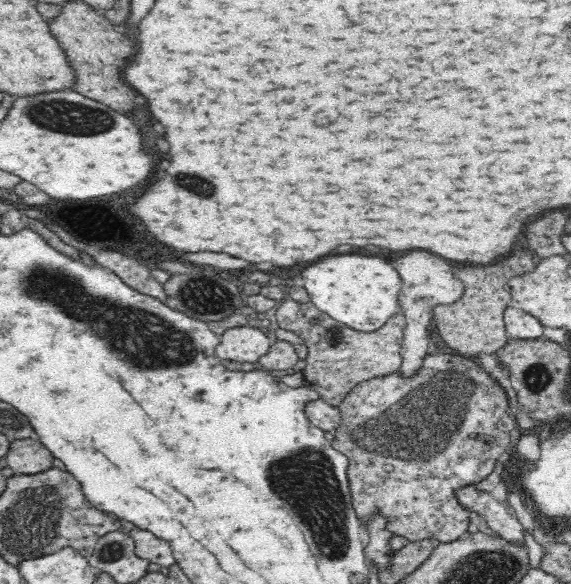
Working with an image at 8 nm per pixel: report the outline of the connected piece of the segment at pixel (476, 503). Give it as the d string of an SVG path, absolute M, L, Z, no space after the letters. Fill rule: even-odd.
M477 484L458 488L454 494L461 506L482 517L499 538L527 548L523 526L509 512L511 507L507 504L494 499L490 492L479 489Z

